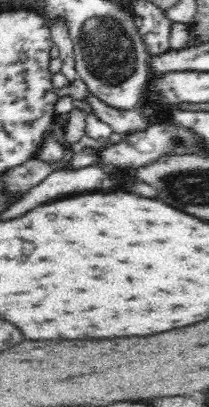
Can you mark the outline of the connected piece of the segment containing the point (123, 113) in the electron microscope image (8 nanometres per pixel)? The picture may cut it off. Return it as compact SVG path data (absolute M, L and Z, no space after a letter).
M93 93L83 98L90 107L91 114L97 116L101 122L108 124L114 131L125 135L145 130L152 123L152 119L146 118L138 108L121 110L109 106Z

